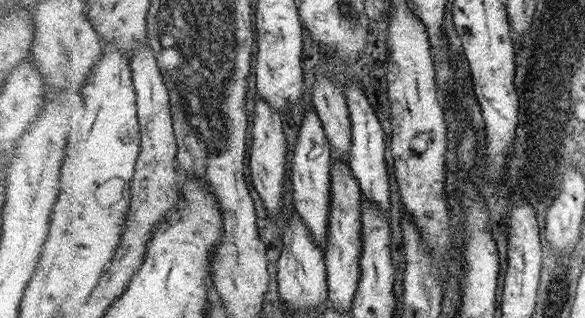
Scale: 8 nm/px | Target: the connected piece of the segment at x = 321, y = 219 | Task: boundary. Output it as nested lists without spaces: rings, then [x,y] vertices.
[[[312,110],[306,115],[293,157],[292,183],[295,208],[304,223],[312,230],[316,246],[320,246],[325,253],[331,216],[331,146],[317,111]]]

